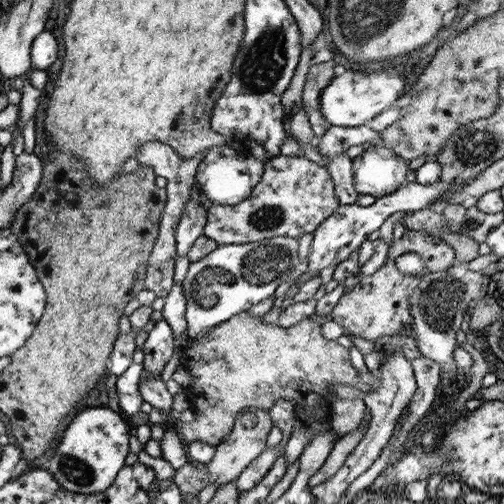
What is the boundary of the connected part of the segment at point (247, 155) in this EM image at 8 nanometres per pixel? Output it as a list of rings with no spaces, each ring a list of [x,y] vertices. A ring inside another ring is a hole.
[[[235,144],[231,147],[218,145],[203,154],[195,181],[206,199],[208,198],[213,204],[235,205],[251,196],[253,189],[262,179],[264,166],[265,162],[239,145]]]

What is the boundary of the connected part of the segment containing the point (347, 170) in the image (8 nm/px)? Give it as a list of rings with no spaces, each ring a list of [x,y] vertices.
[[[368,124],[355,128],[332,126],[322,137],[314,138],[314,146],[327,159],[324,167],[334,178],[335,196],[342,206],[356,204],[359,199],[359,193],[353,184],[352,160],[346,155],[346,150],[364,142],[381,144],[380,134],[381,132],[374,132]]]

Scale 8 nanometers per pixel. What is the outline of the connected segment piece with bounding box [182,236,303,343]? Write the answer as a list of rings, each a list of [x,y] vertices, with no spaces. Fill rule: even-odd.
[[[284,236],[244,244],[219,245],[209,255],[191,262],[182,282],[184,296],[188,300],[185,312],[186,341],[192,343],[192,340],[202,339],[210,328],[272,296],[276,288],[292,276],[292,271],[301,260],[298,240]]]

